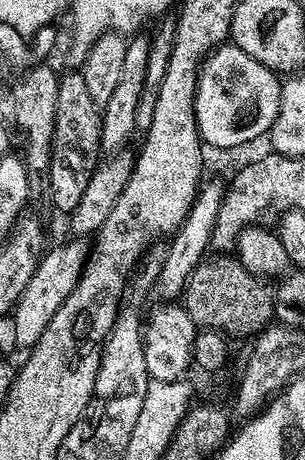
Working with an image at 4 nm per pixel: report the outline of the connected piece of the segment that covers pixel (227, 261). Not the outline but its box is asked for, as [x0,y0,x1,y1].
[182,255,276,335]

